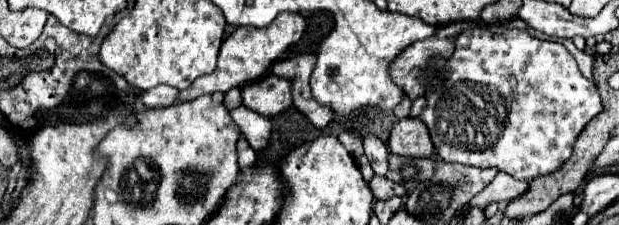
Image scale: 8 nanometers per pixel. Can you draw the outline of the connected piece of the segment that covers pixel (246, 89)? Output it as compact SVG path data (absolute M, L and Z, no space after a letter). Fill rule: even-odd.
M267 75L261 81L249 83L241 89L242 105L243 99L247 101L244 104L247 109L265 115L265 117L273 117L281 111L285 111L287 107L291 107L293 97L291 97L291 81L285 77L277 77L277 75Z

